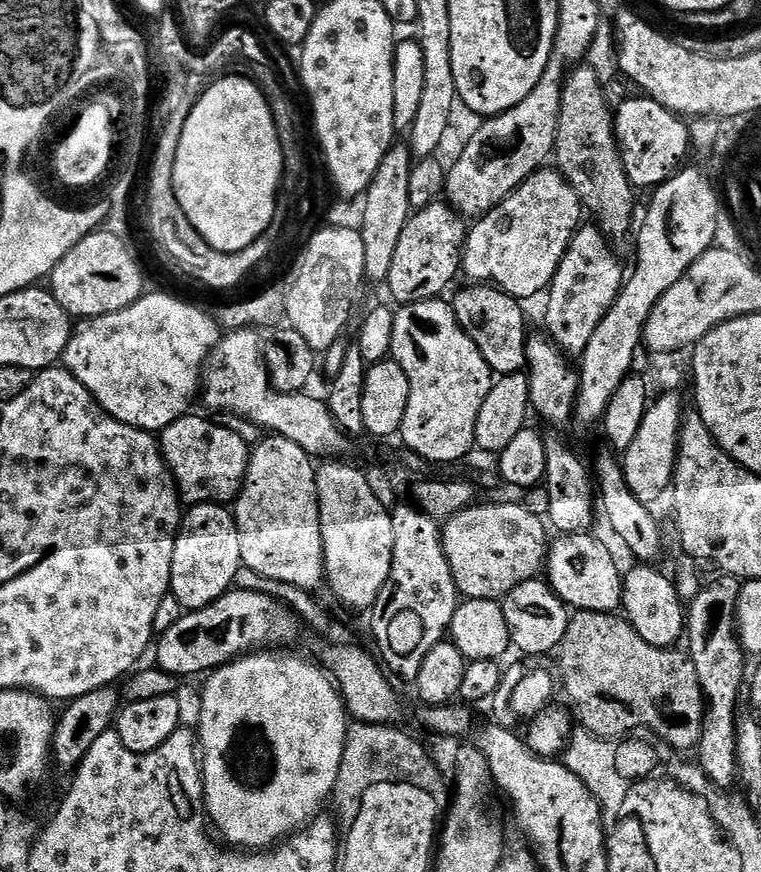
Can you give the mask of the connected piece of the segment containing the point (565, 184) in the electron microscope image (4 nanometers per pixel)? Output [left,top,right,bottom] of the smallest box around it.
[462,166,582,302]

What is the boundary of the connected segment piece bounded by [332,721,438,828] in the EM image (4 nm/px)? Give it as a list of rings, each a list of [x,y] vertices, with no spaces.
[[[355,721],[351,723],[347,732],[347,741],[344,743],[342,765],[339,767],[338,782],[335,784],[335,790],[332,795],[333,805],[336,804],[337,821],[343,827],[351,827],[354,819],[358,816],[358,810],[361,809],[360,800],[366,790],[373,784],[390,783],[419,783],[431,784],[438,772],[429,752],[414,738],[406,733],[396,729],[398,727],[391,725],[364,724]]]

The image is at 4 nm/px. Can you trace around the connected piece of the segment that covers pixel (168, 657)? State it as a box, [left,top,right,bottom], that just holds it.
[157,588,302,678]

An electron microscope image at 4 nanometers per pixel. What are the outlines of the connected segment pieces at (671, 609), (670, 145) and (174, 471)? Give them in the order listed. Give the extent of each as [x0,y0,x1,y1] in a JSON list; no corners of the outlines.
[[622,566,686,648],[614,96,690,189],[158,415,250,506]]

